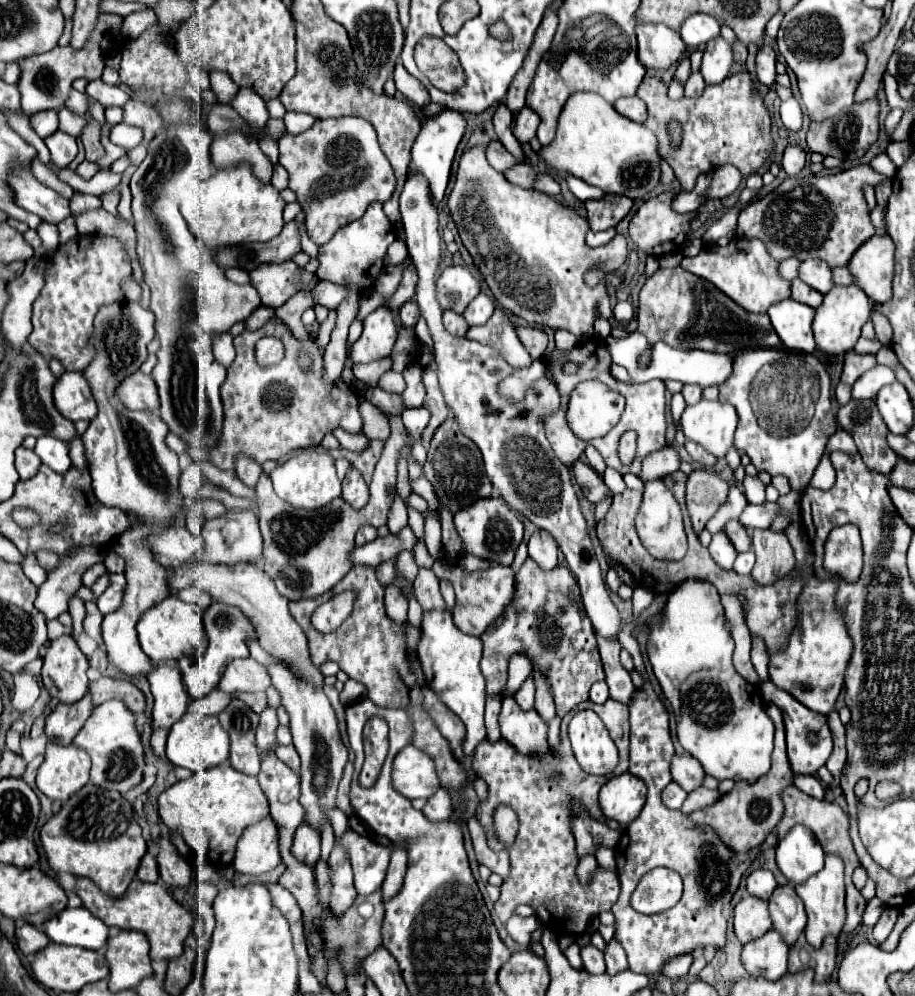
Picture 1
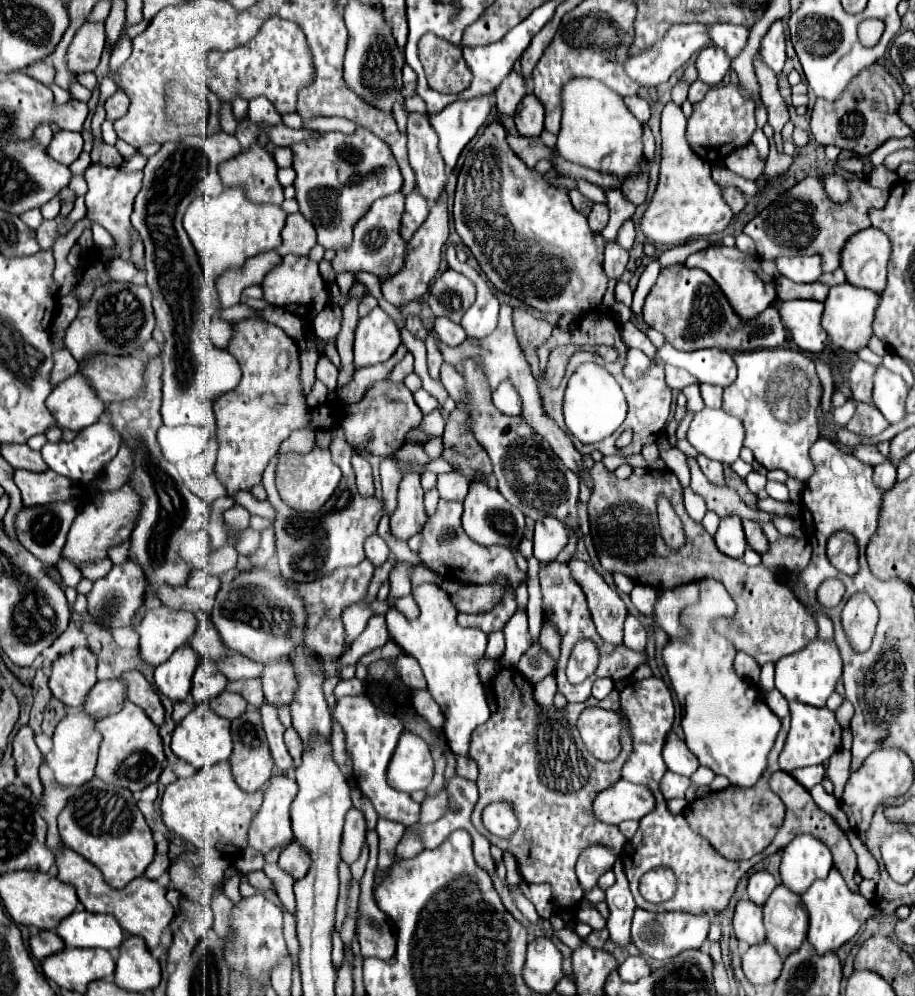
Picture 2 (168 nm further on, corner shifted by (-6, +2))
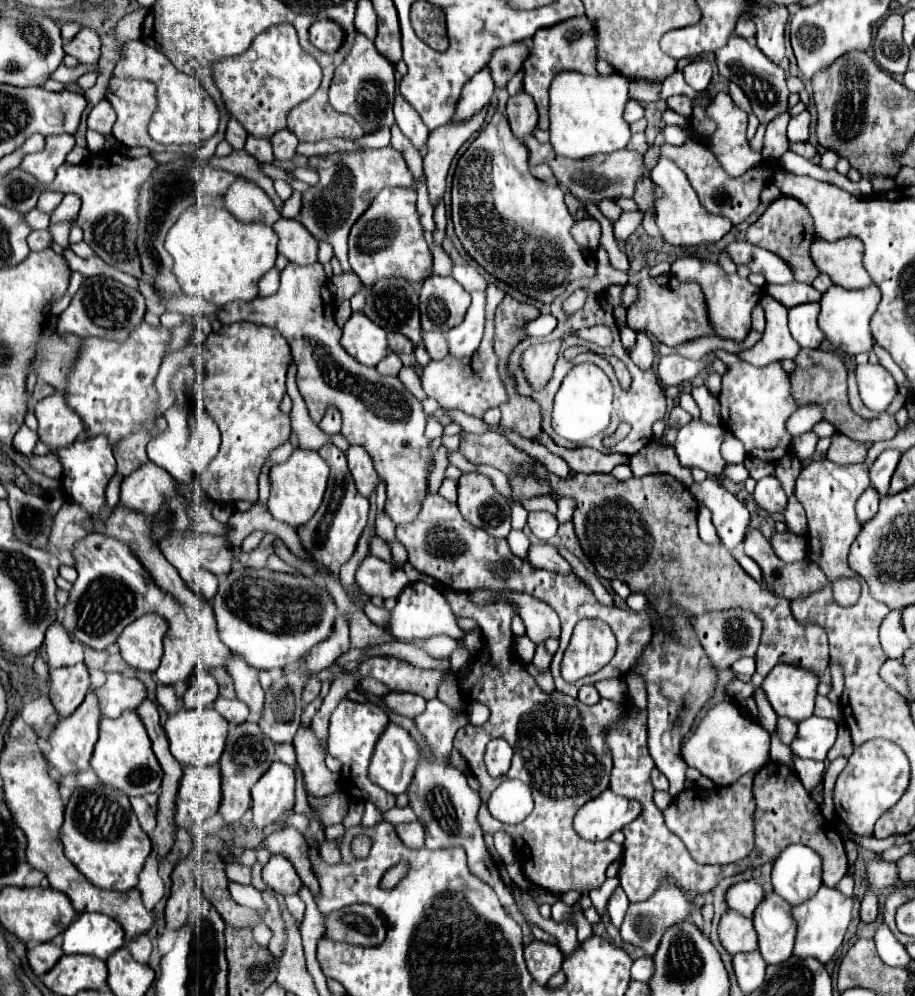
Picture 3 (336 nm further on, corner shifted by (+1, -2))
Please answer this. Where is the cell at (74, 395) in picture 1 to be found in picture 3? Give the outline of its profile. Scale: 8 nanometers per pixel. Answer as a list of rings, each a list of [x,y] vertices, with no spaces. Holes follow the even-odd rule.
[[[59,392],[39,400],[35,404],[35,416],[39,422],[39,438],[51,450],[73,444],[85,430],[81,416],[69,404],[65,404],[63,394]]]

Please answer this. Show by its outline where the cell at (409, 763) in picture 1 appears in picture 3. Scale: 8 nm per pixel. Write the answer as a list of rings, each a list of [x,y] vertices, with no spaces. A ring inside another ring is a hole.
[[[389,722],[373,752],[369,778],[385,792],[391,792],[395,796],[407,792],[409,782],[417,770],[419,756],[419,746],[409,736],[409,732]]]

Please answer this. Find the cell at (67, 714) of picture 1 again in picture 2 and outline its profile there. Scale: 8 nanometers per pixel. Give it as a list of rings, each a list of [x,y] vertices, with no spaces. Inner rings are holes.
[[[122,678],[98,680],[86,698],[84,710],[96,720],[100,720],[114,712],[120,712],[124,700],[126,700],[126,684]]]

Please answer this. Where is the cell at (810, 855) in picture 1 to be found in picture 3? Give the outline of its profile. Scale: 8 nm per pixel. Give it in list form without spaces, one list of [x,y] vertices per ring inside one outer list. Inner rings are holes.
[[[791,844],[773,862],[773,890],[791,906],[797,906],[817,894],[821,872],[821,858],[813,848]]]

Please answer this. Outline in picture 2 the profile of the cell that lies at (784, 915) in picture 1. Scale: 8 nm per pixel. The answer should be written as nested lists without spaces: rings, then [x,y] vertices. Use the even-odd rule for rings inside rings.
[[[782,884],[776,886],[764,904],[764,928],[782,958],[796,952],[808,934],[808,912],[800,896]]]

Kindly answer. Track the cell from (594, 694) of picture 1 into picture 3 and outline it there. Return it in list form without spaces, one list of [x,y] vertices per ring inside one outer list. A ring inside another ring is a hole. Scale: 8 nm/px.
[[[583,686],[581,690],[579,690],[579,700],[583,702],[583,704],[597,704],[599,702],[599,692],[595,690],[595,686]]]

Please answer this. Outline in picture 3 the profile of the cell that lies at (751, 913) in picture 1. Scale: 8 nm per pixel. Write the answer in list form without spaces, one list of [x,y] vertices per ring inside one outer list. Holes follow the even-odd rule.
[[[727,910],[719,922],[719,940],[731,956],[735,956],[737,952],[757,950],[757,934],[753,928],[753,920],[733,910]]]

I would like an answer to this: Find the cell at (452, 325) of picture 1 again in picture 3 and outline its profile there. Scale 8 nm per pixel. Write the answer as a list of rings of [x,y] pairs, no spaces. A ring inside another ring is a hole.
[[[423,332],[423,342],[425,342],[427,352],[433,360],[441,360],[449,354],[447,338],[443,332]]]

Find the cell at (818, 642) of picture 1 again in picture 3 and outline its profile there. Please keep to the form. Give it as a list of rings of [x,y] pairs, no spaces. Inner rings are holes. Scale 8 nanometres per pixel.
[[[777,664],[761,684],[777,716],[789,716],[795,722],[813,716],[817,686],[817,674],[791,664]]]

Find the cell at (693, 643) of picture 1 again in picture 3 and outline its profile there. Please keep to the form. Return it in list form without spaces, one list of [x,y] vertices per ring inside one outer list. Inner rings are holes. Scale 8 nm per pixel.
[[[723,700],[703,716],[693,734],[683,742],[681,754],[687,766],[697,768],[703,776],[711,778],[715,786],[729,786],[749,770],[761,768],[767,762],[769,740],[769,732],[755,718],[749,718],[735,700]]]

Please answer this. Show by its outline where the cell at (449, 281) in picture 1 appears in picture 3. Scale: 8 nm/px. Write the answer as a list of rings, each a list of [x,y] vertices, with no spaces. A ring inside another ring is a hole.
[[[429,276],[421,288],[421,326],[423,330],[447,332],[463,322],[469,308],[469,292],[453,278]]]

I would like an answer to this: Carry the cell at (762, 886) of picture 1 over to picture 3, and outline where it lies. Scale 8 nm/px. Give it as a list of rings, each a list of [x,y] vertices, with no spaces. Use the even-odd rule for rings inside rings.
[[[743,880],[727,890],[727,904],[731,910],[751,916],[763,900],[763,888],[757,880]]]

